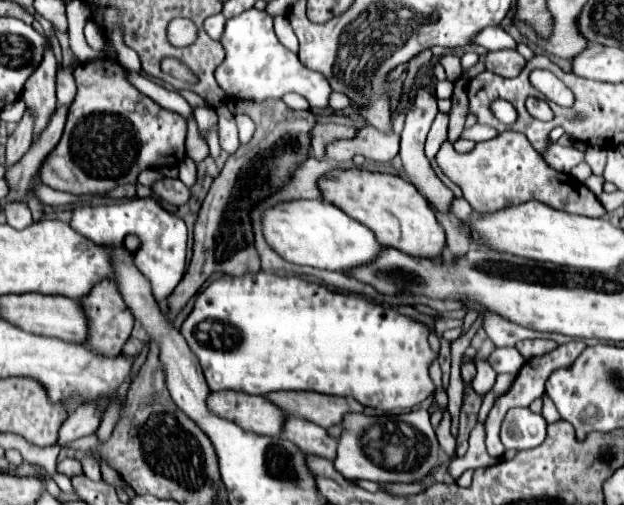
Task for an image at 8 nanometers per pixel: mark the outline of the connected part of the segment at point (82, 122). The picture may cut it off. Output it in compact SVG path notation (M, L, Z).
M99 58L95 62L85 62L85 64L79 64L75 70L73 70L73 78L75 78L75 84L77 84L77 96L69 108L69 114L67 114L67 124L65 124L65 130L63 130L63 136L59 140L59 144L55 146L55 150L47 156L47 160L43 162L41 166L41 172L39 172L39 180L47 186L51 186L53 190L59 190L59 192L69 192L69 194L75 194L75 196L83 196L83 194L105 194L105 192L111 192L113 188L121 186L121 184L133 184L139 176L139 172L151 168L151 170L165 170L165 168L179 168L179 164L185 160L185 132L187 132L187 122L183 116L171 112L171 110L165 110L161 108L157 102L153 102L149 96L141 94L135 86L131 86L123 74L123 68L113 60L113 58Z

